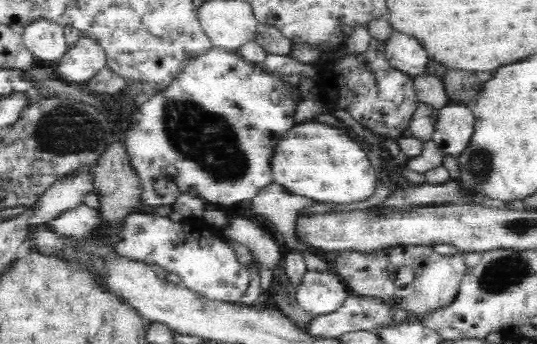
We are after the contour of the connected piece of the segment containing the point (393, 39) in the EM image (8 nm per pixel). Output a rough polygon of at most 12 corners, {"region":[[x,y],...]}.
{"region":[[393,28],[385,55],[411,77],[426,72],[429,56],[415,36]]}

